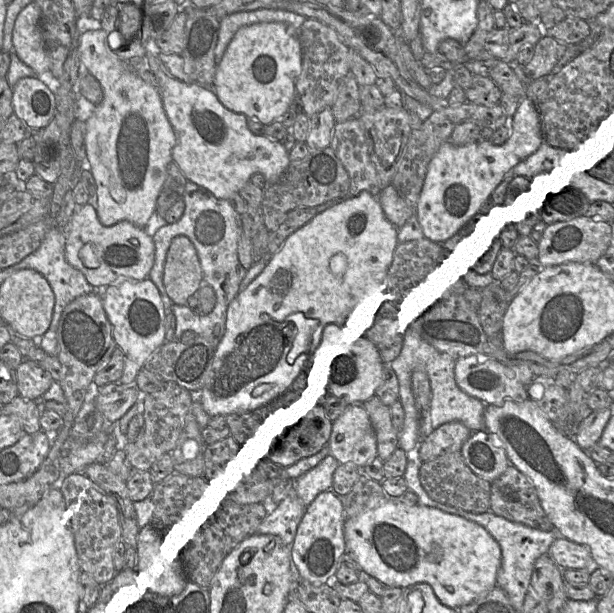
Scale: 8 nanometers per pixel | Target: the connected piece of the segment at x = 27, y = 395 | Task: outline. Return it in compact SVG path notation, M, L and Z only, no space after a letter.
M26 360L21 362L16 372L18 396L27 400L42 401L54 381L42 367Z

